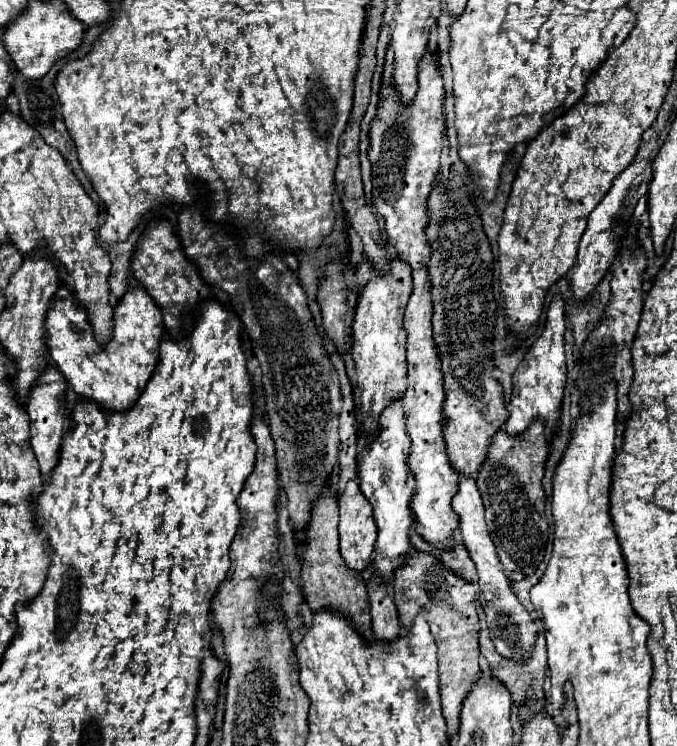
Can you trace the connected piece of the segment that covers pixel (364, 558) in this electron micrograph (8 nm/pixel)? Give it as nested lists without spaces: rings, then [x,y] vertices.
[[[348,481],[340,495],[340,553],[348,567],[364,571],[372,561],[376,543],[376,523],[372,517],[372,505],[362,495],[358,481]]]

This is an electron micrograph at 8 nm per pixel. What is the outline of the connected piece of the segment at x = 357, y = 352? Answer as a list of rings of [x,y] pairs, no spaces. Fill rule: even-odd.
[[[392,257],[388,273],[374,275],[362,289],[352,323],[352,357],[356,365],[356,387],[360,389],[360,427],[376,433],[376,415],[386,405],[404,395],[406,377],[406,333],[402,327],[404,309],[412,293],[410,267],[400,257]]]

